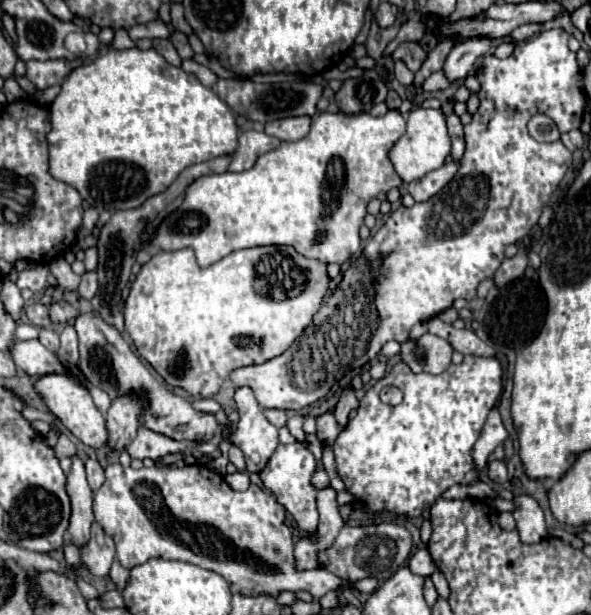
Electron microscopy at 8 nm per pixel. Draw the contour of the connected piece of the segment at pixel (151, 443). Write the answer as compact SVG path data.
M138 428L138 434L136 438L132 440L132 444L126 448L128 454L132 458L152 458L152 460L158 460L158 458L164 458L168 454L186 454L188 450L192 450L193 446L191 442L182 441L176 442L176 440L170 440L162 434L156 434L148 428Z

